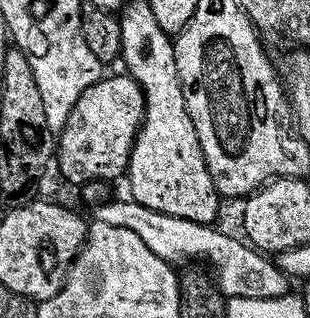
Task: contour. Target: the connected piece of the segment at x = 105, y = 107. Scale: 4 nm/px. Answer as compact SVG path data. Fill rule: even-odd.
M129 74L109 75L92 83L75 101L67 121L55 139L57 169L62 180L80 185L96 179L117 181L129 170L129 158L137 131L145 120L145 98Z

